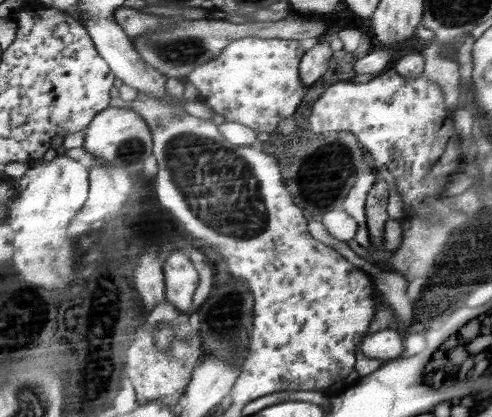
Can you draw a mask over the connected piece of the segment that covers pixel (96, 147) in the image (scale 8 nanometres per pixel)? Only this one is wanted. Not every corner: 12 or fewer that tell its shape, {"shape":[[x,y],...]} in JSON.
{"shape":[[126,107],[101,110],[83,147],[113,168],[153,156],[149,124]]}

